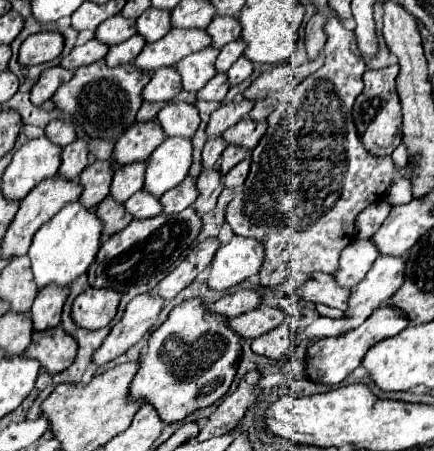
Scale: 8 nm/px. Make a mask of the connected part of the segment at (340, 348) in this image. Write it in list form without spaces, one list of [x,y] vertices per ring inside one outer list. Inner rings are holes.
[[[390,304],[376,308],[358,328],[354,328],[354,330],[350,330],[346,334],[340,334],[340,336],[320,338],[320,340],[316,340],[308,348],[308,360],[306,360],[308,378],[324,382],[324,384],[338,384],[338,382],[342,382],[352,370],[356,370],[362,364],[366,352],[374,346],[374,342],[378,342],[382,338],[390,338],[390,336],[398,334],[400,330],[404,330],[406,326],[410,326],[410,320],[398,308],[394,308]]]

